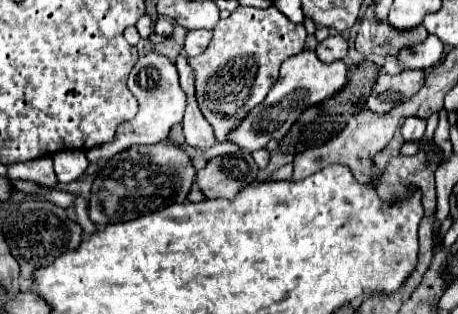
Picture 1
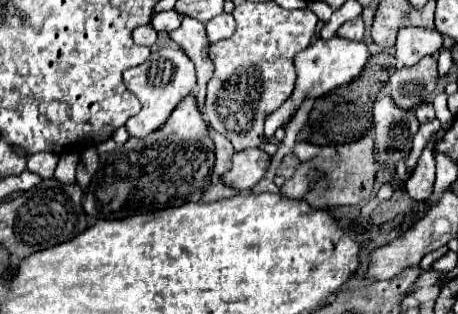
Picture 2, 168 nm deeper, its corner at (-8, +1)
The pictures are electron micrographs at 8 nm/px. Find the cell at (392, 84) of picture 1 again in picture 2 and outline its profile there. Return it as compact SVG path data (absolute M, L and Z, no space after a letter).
M434 56L422 58L410 68L398 68L386 86L386 92L400 108L414 108L436 92L440 74Z

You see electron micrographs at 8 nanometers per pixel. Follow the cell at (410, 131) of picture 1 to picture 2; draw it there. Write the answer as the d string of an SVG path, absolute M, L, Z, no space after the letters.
M422 102L416 106L416 116L420 120L420 124L426 124L430 120L434 120L434 108L432 108L432 102Z

